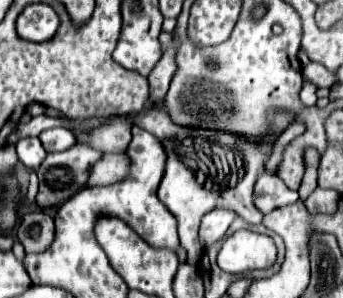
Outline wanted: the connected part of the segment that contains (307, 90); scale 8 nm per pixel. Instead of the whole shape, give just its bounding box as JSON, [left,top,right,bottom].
[300,81,316,107]

